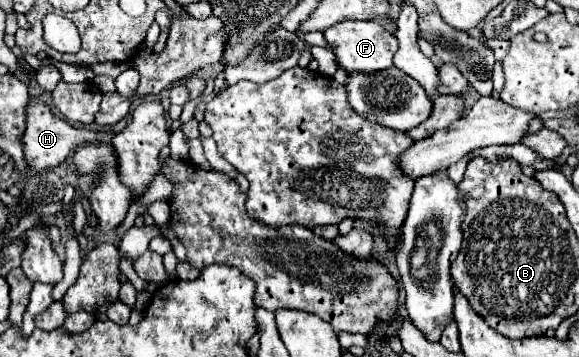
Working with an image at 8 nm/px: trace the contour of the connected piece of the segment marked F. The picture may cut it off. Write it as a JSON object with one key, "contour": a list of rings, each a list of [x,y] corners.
{"contour":[[[338,22],[324,30],[324,38],[330,46],[330,50],[336,54],[338,64],[344,66],[346,72],[352,70],[364,70],[364,72],[376,72],[392,66],[394,52],[398,50],[396,36],[388,32],[378,22]]]}

